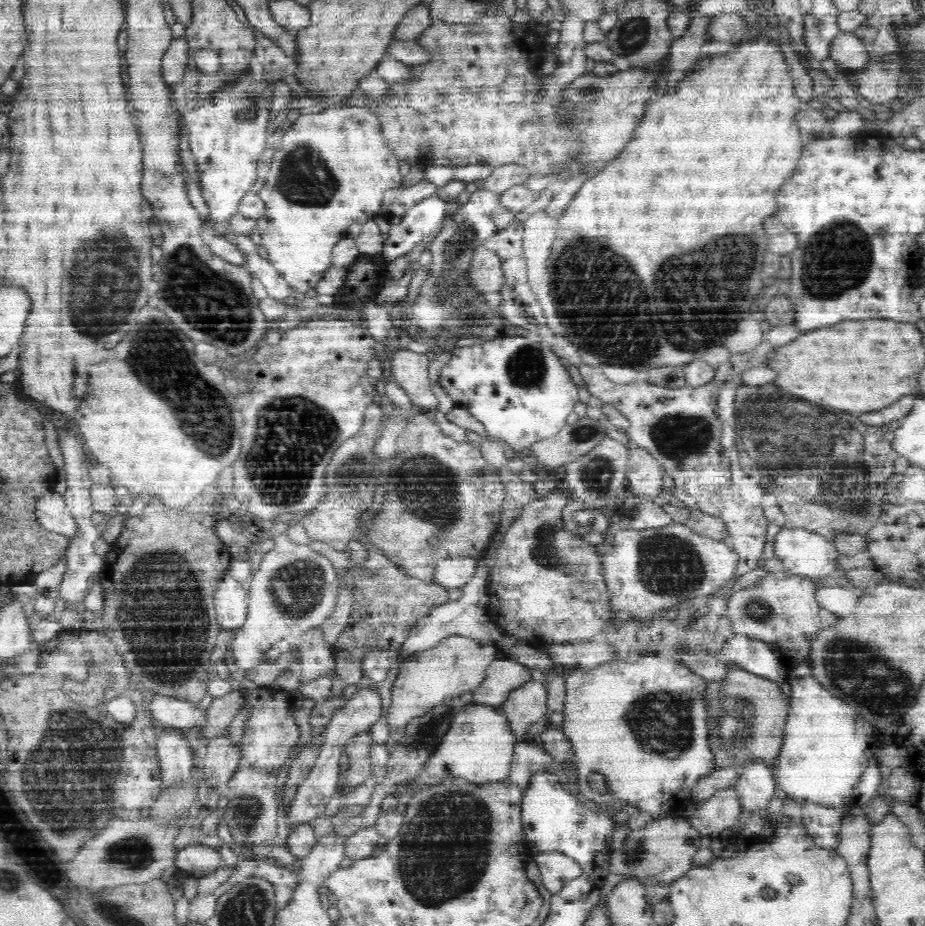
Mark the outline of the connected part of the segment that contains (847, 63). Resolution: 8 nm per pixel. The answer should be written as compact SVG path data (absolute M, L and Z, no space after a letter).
M842 31L834 38L830 57L837 60L842 68L847 69L862 70L873 62L866 45L853 31Z

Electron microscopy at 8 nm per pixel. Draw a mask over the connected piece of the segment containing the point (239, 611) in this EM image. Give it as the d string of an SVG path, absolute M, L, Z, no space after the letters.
M222 574L216 582L216 592L214 592L214 600L216 600L216 616L219 625L226 630L237 630L244 624L246 618L246 606L248 600L246 590L240 582L236 582L233 576L225 576Z

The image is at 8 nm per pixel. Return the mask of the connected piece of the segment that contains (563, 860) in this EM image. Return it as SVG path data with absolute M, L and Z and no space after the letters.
M532 850L532 860L540 866L542 882L552 893L562 886L562 882L581 874L578 860L562 852L534 852Z

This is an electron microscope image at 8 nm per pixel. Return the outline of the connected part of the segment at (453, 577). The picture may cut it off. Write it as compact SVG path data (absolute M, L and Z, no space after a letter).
M446 556L434 560L432 577L446 590L464 588L476 570L476 565L468 558Z

